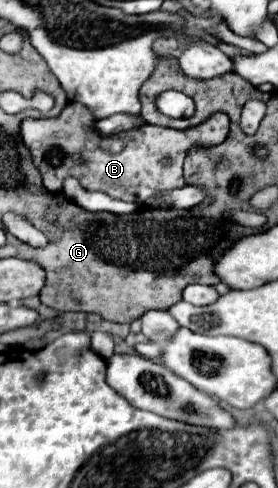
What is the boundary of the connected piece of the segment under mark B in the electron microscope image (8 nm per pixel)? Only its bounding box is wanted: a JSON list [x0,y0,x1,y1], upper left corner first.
[20,102,230,208]

